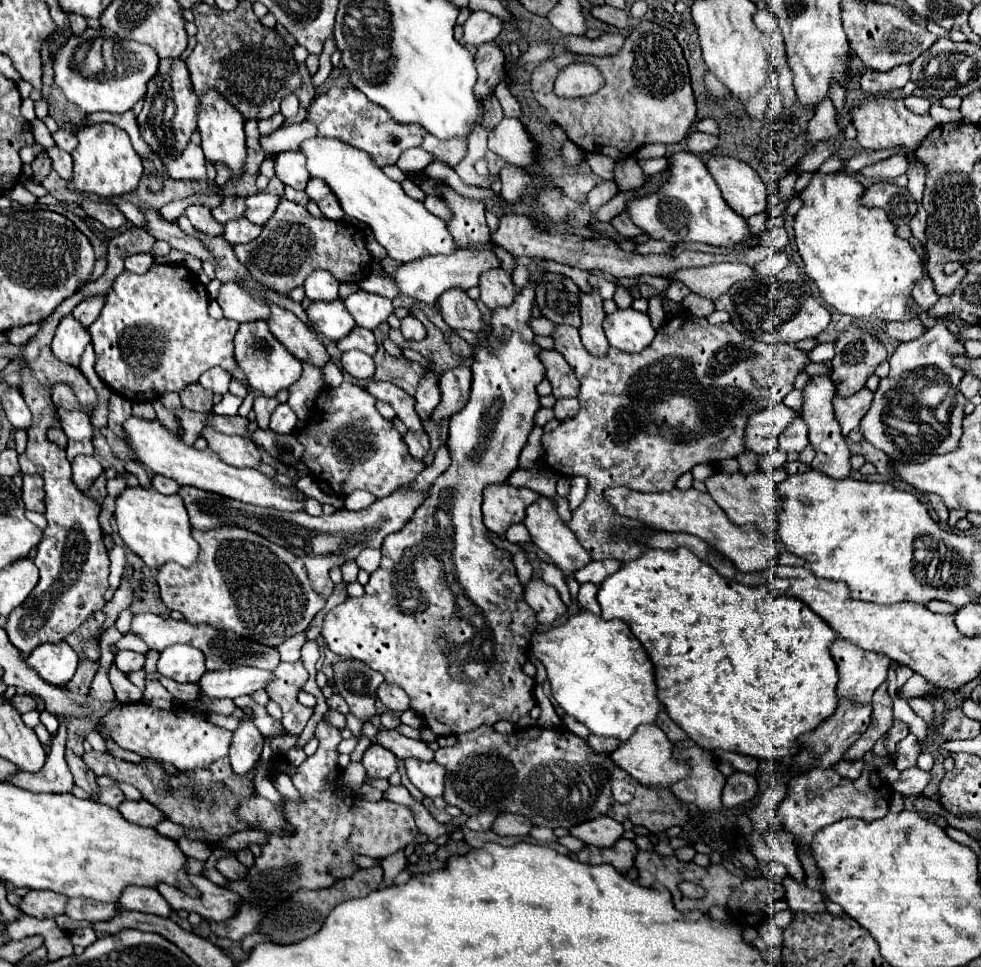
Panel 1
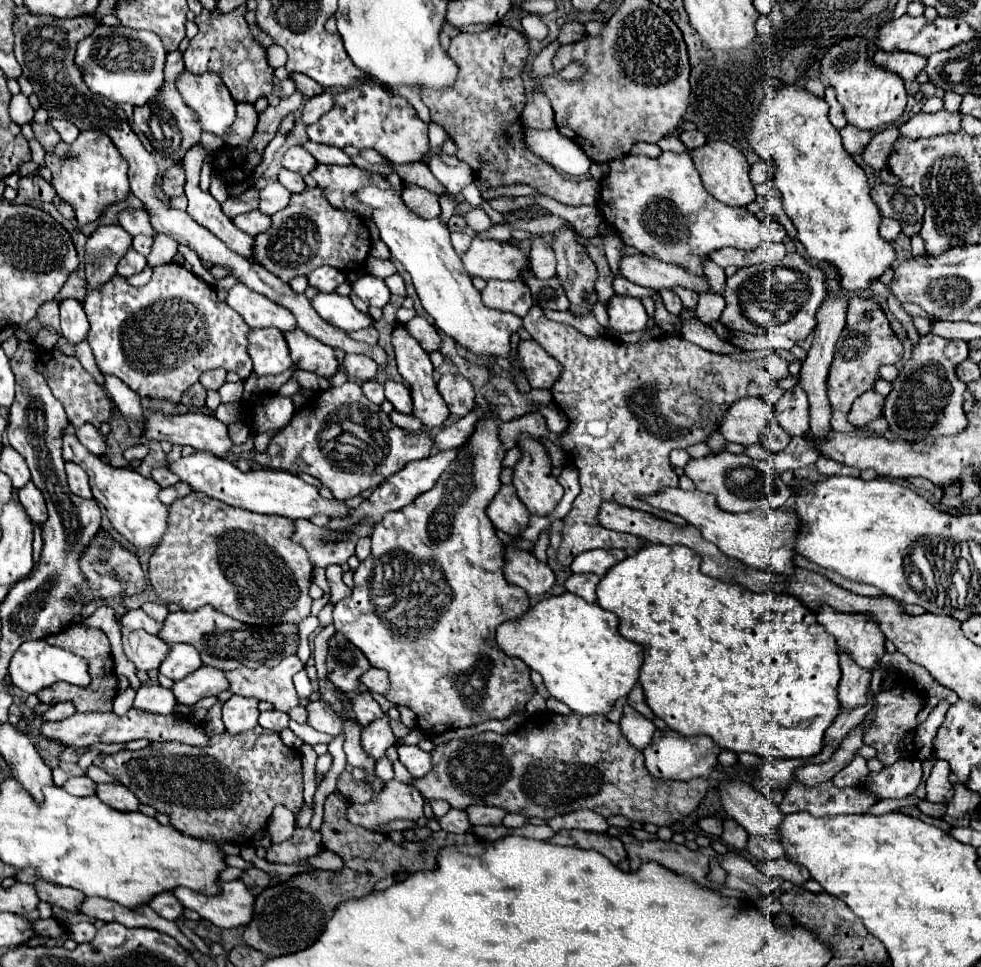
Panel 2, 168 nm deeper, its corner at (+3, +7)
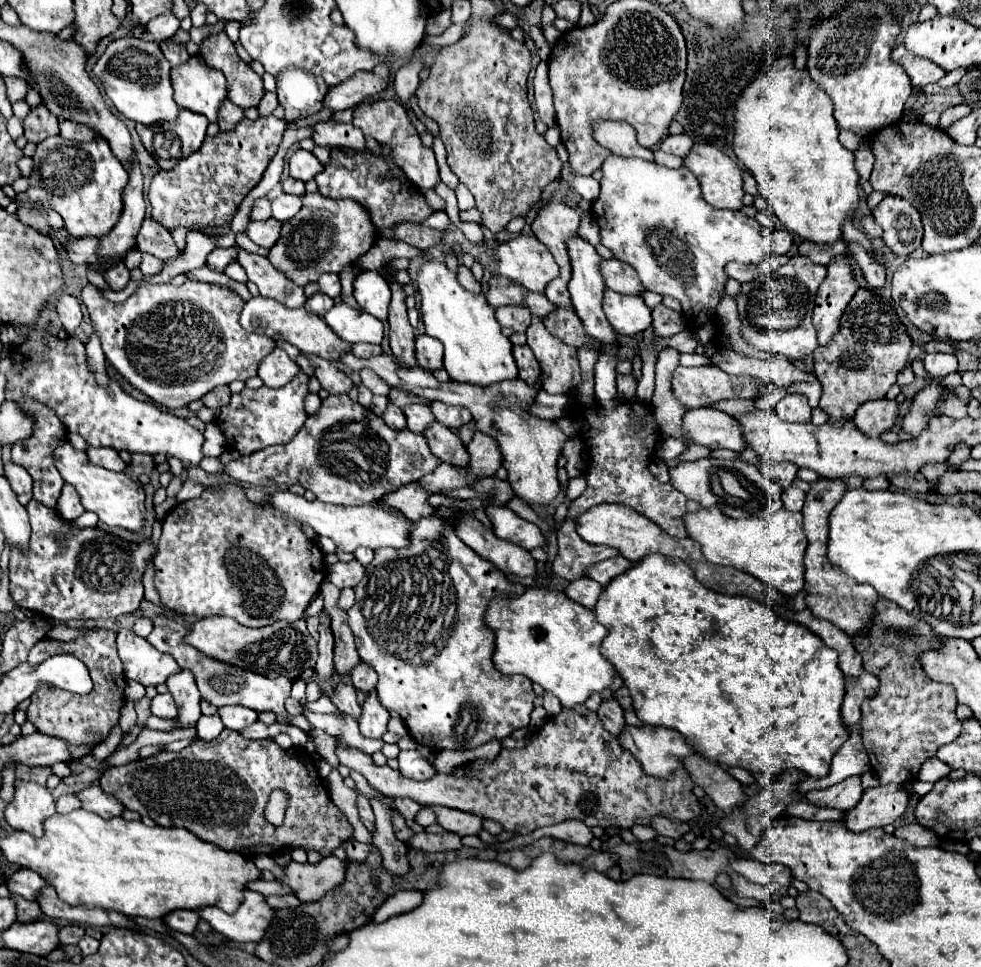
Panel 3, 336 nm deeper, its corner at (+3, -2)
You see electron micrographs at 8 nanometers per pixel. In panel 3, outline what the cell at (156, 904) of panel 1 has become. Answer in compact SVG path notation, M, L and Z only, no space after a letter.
M180 909L180 911L172 911L172 913L164 915L164 921L166 921L166 925L172 931L180 931L180 933L192 935L194 929L196 929L196 925L198 925L198 921L200 921L200 917L194 911L182 911Z

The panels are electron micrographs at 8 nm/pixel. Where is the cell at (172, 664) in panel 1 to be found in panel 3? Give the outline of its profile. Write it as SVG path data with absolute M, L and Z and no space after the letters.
M180 669L178 673L170 675L166 681L176 705L178 705L178 727L194 725L200 713L200 693L194 681L194 673L190 669Z

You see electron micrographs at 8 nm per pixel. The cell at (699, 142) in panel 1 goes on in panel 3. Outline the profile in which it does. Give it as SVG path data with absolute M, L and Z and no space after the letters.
M668 135L660 145L662 151L678 157L686 157L692 151L692 147L694 147L694 141L688 135Z

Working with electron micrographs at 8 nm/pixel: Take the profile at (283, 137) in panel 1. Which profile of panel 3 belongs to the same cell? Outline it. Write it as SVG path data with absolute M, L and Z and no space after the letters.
M376 65L370 73L356 73L346 81L346 85L336 85L334 89L328 89L328 95L324 97L324 109L330 109L332 113L350 109L358 105L366 97L374 97L380 91L384 91L390 83L390 69L386 65Z

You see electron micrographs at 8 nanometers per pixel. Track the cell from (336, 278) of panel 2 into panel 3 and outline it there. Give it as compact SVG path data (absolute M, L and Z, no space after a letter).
M324 273L320 279L318 279L318 285L320 285L320 291L330 295L332 299L340 297L340 279L336 273Z

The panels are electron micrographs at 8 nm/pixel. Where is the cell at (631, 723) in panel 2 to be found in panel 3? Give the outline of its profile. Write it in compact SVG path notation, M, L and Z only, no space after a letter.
M608 699L608 701L602 701L600 709L598 709L598 717L602 719L606 731L610 731L612 735L620 735L622 729L626 727L626 721L624 721L624 709L618 705L616 699Z

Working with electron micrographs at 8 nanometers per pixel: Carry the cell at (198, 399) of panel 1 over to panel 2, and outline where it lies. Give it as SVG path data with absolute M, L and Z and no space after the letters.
M196 382L192 388L188 388L188 392L182 396L180 402L184 406L196 406L196 408L200 408L200 406L204 406L204 400L206 400L206 388L200 382Z

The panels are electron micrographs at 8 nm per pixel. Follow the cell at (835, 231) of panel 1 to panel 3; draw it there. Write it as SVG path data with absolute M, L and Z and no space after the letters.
M782 57L774 63L774 71L756 77L750 89L742 93L736 111L734 153L756 177L760 195L770 203L782 225L812 243L832 245L842 239L842 225L856 217L860 205L858 171L854 169L854 155L838 141L838 123L832 117L832 101L814 85L808 71L794 69L794 63Z

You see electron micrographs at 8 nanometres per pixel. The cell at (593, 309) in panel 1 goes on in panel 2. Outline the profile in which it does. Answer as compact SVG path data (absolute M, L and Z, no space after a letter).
M562 226L560 230L554 232L552 250L556 254L556 276L560 278L560 284L570 300L570 312L590 314L590 310L584 304L584 296L594 292L594 280L598 278L598 272L596 272L594 262L588 256L582 256L582 252L586 252L586 246L576 238L576 234L568 226Z

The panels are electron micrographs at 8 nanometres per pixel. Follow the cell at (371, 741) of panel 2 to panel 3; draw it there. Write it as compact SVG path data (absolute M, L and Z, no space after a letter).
M370 693L362 705L362 717L358 719L360 723L360 733L370 739L382 739L382 735L388 731L388 711L382 709L376 693Z

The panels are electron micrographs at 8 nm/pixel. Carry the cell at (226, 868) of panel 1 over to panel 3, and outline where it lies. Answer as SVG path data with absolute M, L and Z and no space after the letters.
M268 895L266 903L274 909L288 909L288 907L298 907L300 905L296 895Z

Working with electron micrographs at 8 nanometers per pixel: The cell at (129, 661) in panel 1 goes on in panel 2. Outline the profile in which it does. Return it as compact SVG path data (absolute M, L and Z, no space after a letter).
M122 628L122 646L126 658L144 672L158 670L162 660L170 652L170 646L164 640L160 640L158 636L150 636L144 630L130 632L128 628Z

